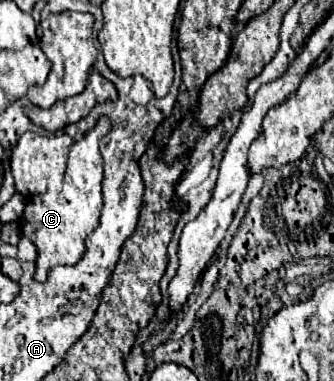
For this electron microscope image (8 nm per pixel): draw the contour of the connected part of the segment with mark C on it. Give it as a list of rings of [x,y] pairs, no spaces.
[[[101,116],[97,126],[89,130],[81,140],[71,146],[67,160],[67,172],[61,192],[45,192],[33,196],[21,216],[21,234],[27,236],[37,246],[37,272],[35,280],[45,282],[47,272],[59,264],[77,264],[85,254],[85,238],[99,224],[103,198],[101,198],[101,180],[103,180],[103,158],[99,154],[99,138],[111,130],[107,116]]]

